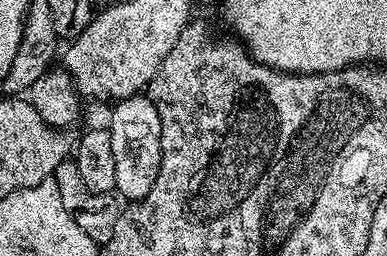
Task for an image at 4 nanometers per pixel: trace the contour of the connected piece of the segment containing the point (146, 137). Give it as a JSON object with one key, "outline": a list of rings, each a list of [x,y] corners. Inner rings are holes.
{"outline":[[[148,96],[119,99],[112,106],[112,122],[107,131],[110,136],[110,148],[114,148],[115,193],[121,199],[128,198],[124,200],[144,198],[146,192],[154,188],[154,180],[158,180],[160,171],[162,124],[158,108]]]}

